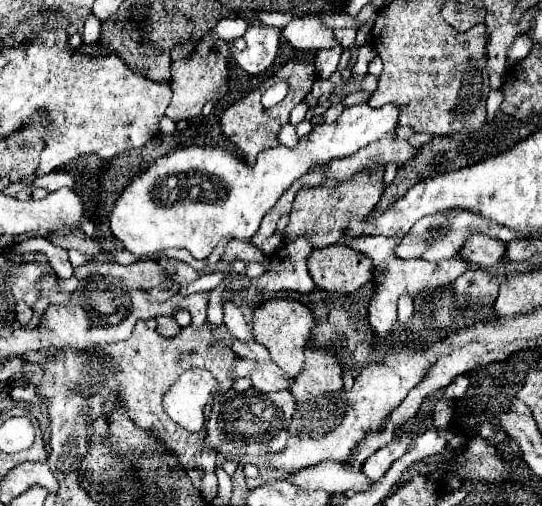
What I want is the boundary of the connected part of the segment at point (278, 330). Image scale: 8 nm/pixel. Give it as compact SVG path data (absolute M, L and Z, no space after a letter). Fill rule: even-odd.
M271 299L253 313L251 325L253 325L253 339L263 347L267 347L271 359L283 369L285 375L295 377L303 369L303 347L309 343L309 335L313 329L311 311L295 301Z

